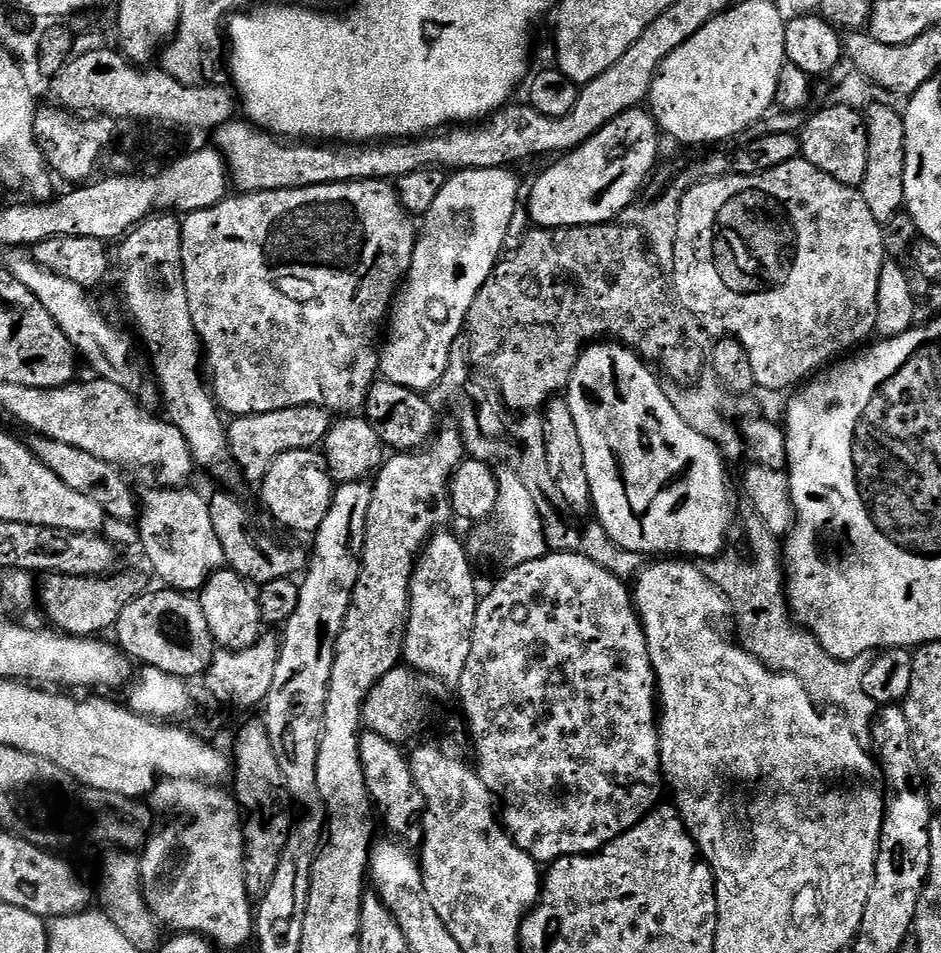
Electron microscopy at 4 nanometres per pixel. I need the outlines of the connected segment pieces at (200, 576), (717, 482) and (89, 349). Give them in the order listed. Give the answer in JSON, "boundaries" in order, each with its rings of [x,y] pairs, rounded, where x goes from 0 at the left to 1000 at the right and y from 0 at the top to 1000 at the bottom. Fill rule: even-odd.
{"boundaries":[[[[165,510],[147,525],[147,551],[149,550],[149,571],[162,591],[162,596],[175,609],[180,618],[201,623],[211,622],[226,600],[239,595],[236,569],[227,560],[227,548],[223,548],[221,525],[213,522],[203,510]]],[[[630,359],[617,369],[604,398],[601,419],[606,434],[610,434],[610,447],[614,447],[614,460],[618,463],[618,476],[623,481],[623,502],[627,502],[629,515],[628,532],[633,533],[632,545],[643,554],[644,560],[658,574],[677,581],[701,579],[697,581],[722,581],[727,586],[753,586],[766,582],[770,578],[774,557],[780,554],[780,523],[774,517],[774,499],[769,496],[770,480],[755,460],[747,459],[742,452],[729,445],[706,412],[707,404],[697,400],[698,391],[670,365],[658,359]]],[[[14,263],[10,269],[13,270],[6,274],[9,286],[15,292],[19,292],[19,296],[23,296],[23,300],[31,302],[36,308],[36,313],[40,313],[40,317],[45,317],[45,321],[49,321],[53,334],[57,334],[57,338],[62,338],[66,350],[70,350],[70,355],[82,370],[88,377],[90,374],[98,381],[98,386],[102,389],[99,391],[105,398],[116,399],[137,409],[145,409],[149,403],[149,390],[145,387],[143,380],[140,379],[140,365],[132,358],[131,350],[113,333],[106,332],[101,317],[94,312],[97,311],[95,303],[49,283],[38,276],[33,268],[27,267],[24,263]]]]}

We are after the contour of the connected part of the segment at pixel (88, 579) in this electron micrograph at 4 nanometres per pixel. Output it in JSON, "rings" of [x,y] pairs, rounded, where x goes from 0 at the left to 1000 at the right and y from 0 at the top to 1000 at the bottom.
{"rings":[[[124,599],[113,604],[61,604],[46,605],[47,614],[40,617],[40,634],[56,651],[63,662],[73,667],[101,668],[122,656],[130,640],[139,630],[150,624],[149,609],[140,600]]]}

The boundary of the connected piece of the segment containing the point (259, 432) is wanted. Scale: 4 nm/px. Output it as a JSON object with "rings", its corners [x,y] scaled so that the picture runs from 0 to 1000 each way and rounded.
{"rings":[[[308,427],[304,430],[272,433],[269,437],[250,438],[245,443],[240,450],[247,482],[251,484],[256,498],[272,508],[279,505],[289,482],[299,475],[339,469],[349,458],[353,437],[348,429],[340,427]]]}

